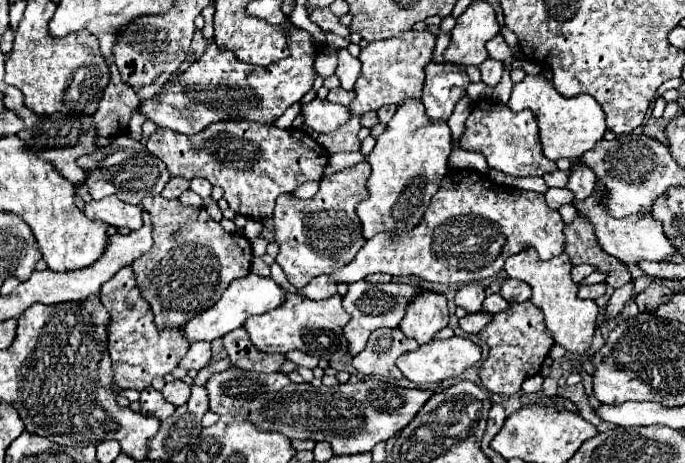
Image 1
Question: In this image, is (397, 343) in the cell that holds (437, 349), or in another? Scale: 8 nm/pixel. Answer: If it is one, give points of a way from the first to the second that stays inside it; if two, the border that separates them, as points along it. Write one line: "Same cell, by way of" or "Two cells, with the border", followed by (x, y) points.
Two cells, with the border (404, 378), (404, 374), (397, 368), (397, 358), (400, 358), (403, 354), (418, 350), (420, 345)

